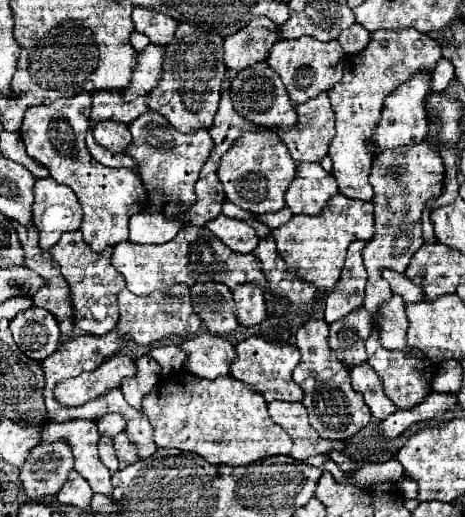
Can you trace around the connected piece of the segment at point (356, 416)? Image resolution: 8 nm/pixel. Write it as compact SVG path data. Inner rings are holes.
M313 318L297 330L295 338L301 360L293 370L293 380L305 390L305 398L301 404L309 410L311 426L319 432L321 438L329 440L345 440L357 434L363 426L369 424L371 412L369 406L365 406L363 396L351 388L345 364L329 348L329 324L325 320Z

